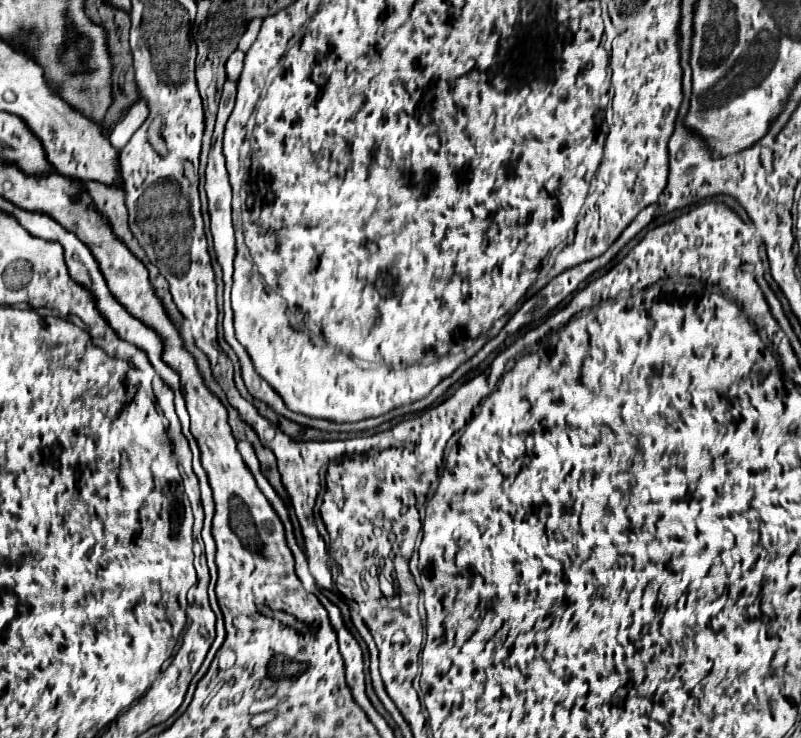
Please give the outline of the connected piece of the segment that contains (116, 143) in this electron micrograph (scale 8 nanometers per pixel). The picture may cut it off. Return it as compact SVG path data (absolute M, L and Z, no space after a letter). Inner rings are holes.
M140 98L113 128L109 135L111 144L120 151L145 121L148 114L147 103Z

